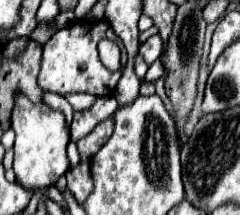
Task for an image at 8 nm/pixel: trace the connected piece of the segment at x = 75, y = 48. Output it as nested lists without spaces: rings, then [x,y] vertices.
[[[102,19],[96,23],[82,23],[76,21],[72,27],[64,27],[58,33],[54,33],[50,37],[50,41],[44,45],[44,55],[42,55],[42,69],[38,75],[38,85],[44,91],[52,91],[52,93],[60,93],[60,95],[68,95],[68,93],[90,93],[96,97],[106,97],[112,95],[116,89],[116,83],[122,77],[122,71],[108,71],[100,57],[98,57],[98,41],[100,39],[110,39],[114,43],[120,45],[122,51],[122,65],[126,65],[126,49],[122,45],[122,41],[116,37],[116,33],[112,33],[112,27]]]

